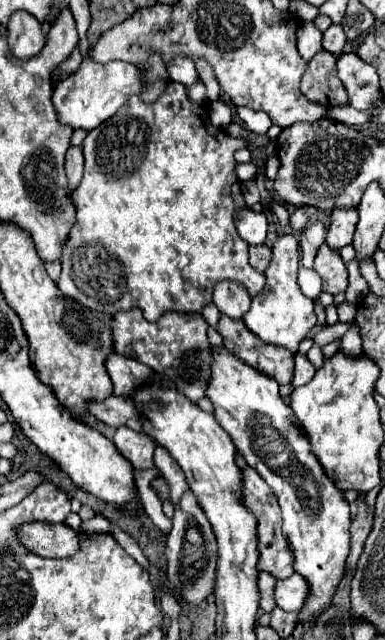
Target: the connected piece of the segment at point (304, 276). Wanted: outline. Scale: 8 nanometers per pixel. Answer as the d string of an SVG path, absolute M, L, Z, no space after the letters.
M301 268L299 270L299 286L301 292L309 298L317 298L321 294L321 276L315 270Z

